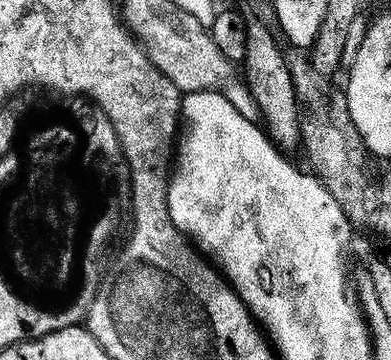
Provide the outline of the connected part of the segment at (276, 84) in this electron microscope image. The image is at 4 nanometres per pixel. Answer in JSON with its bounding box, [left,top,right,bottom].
[244,22,302,149]

